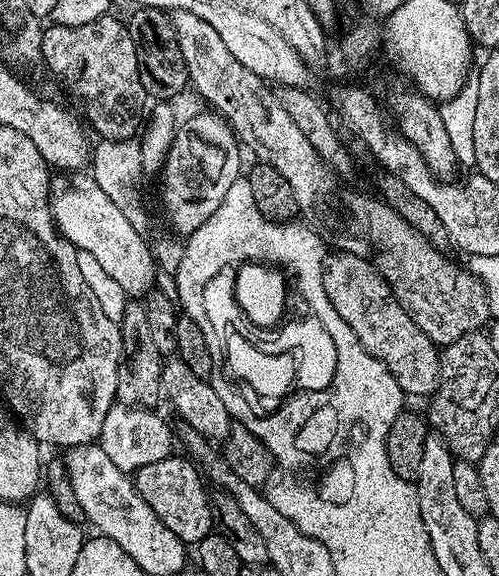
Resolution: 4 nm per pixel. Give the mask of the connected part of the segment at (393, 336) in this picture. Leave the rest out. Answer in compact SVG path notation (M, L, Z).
M336 251L334 255L328 255L323 266L325 294L329 294L333 310L337 310L349 330L357 334L361 346L365 346L365 350L369 350L369 354L397 378L404 397L430 397L439 384L440 349L427 337L425 330L413 322L401 302L397 302L393 290L370 259L345 251Z

